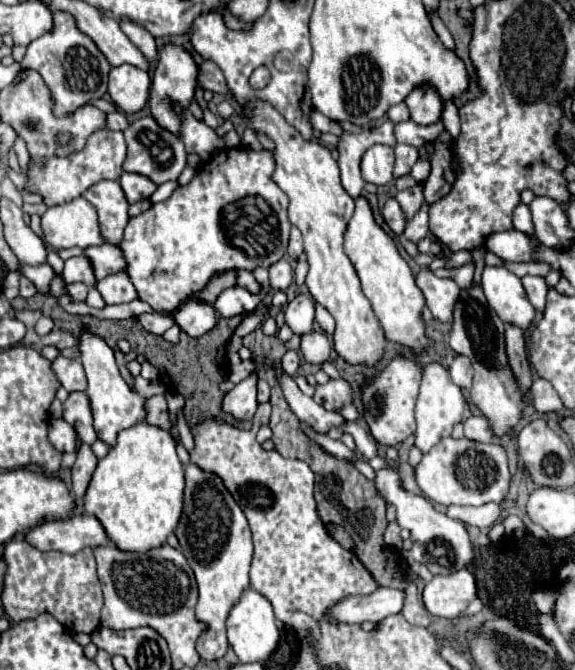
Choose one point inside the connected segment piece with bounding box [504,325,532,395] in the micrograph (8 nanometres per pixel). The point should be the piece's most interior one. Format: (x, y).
(514, 335)

